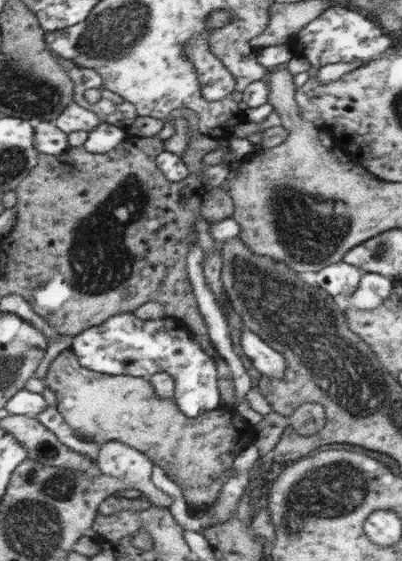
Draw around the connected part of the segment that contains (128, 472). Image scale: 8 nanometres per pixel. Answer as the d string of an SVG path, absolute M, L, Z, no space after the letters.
M105 441L95 457L101 474L135 485L136 494L148 497L153 505L168 508L173 498L157 489L151 481L152 461L149 457L119 441Z

